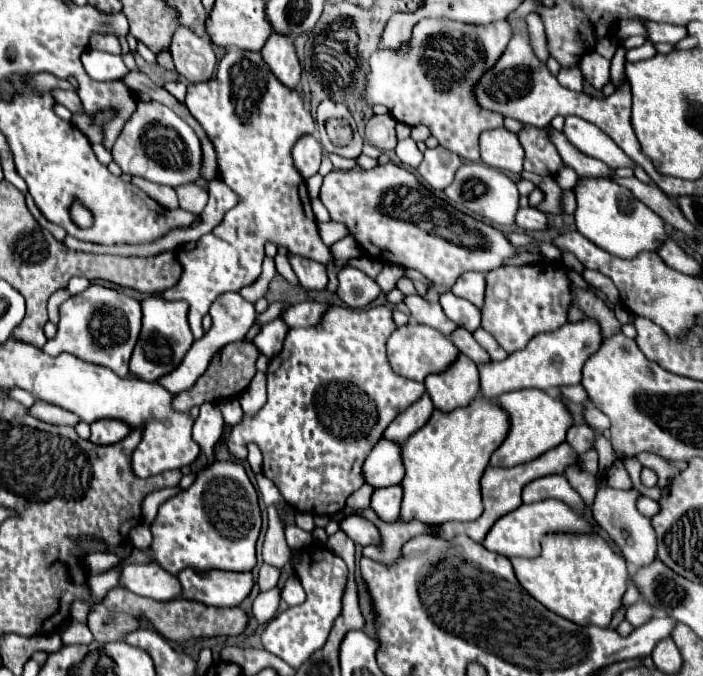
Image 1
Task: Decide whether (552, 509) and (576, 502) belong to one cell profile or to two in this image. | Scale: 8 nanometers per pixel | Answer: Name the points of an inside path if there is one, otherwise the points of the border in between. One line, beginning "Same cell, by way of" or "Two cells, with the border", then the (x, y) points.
Two cells, with the border (522, 504), (537, 503), (538, 501), (554, 498), (564, 501), (564, 503), (578, 511)

